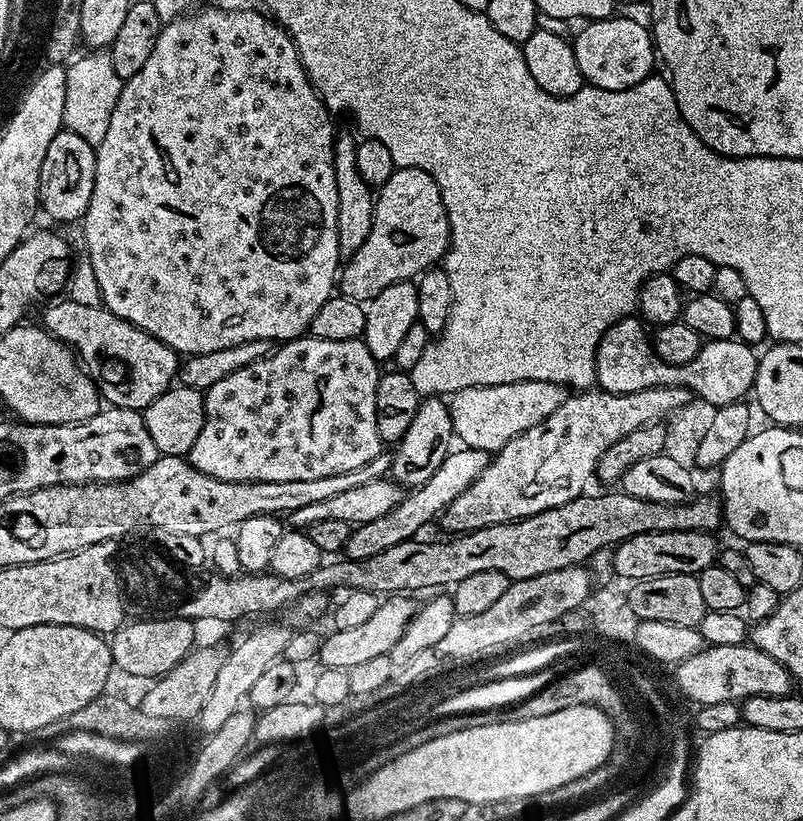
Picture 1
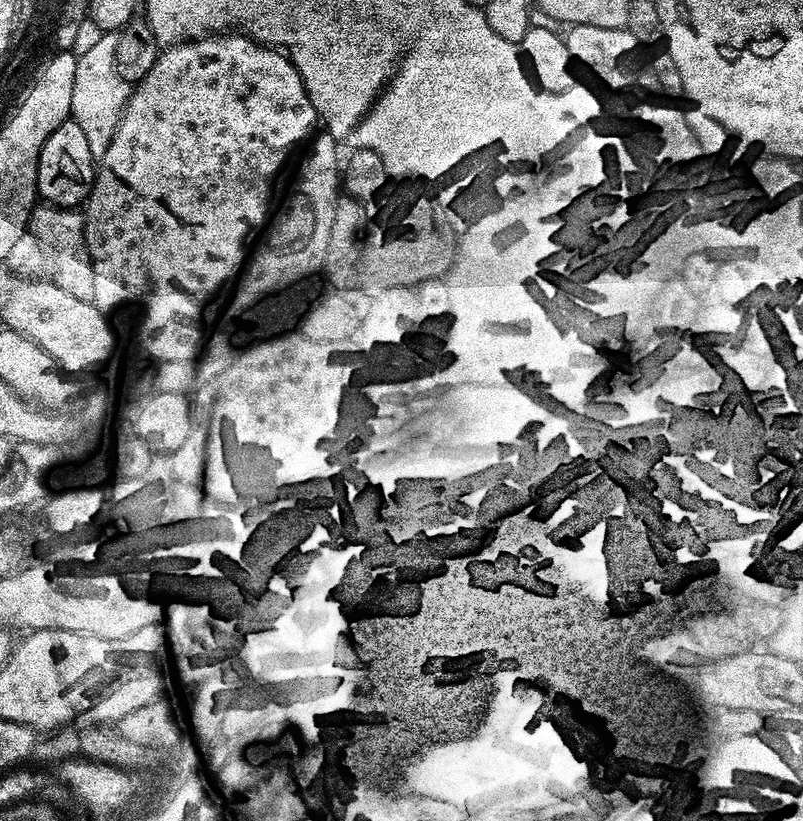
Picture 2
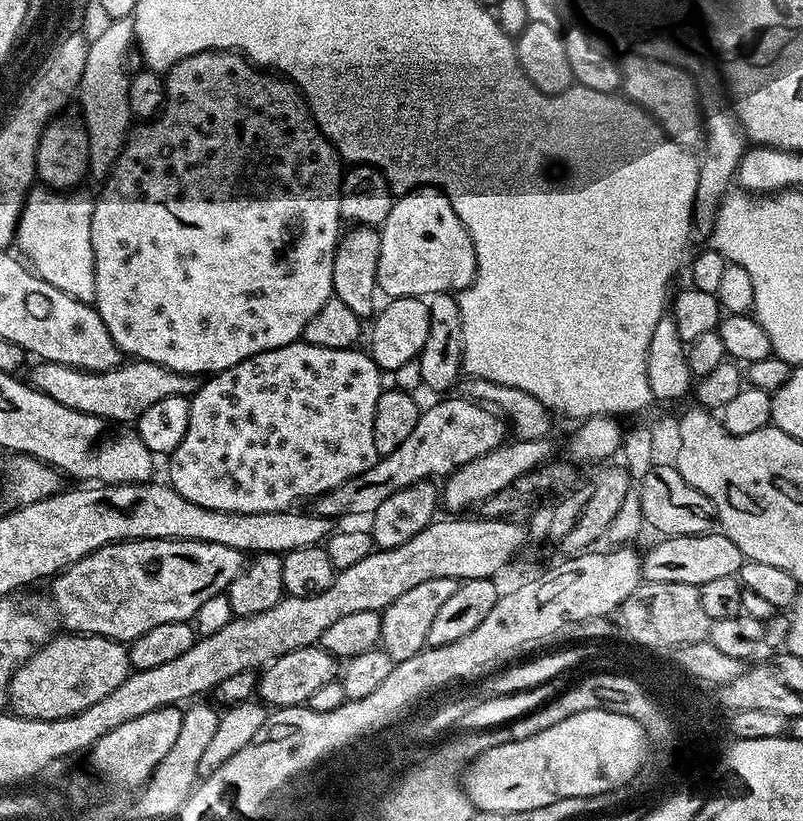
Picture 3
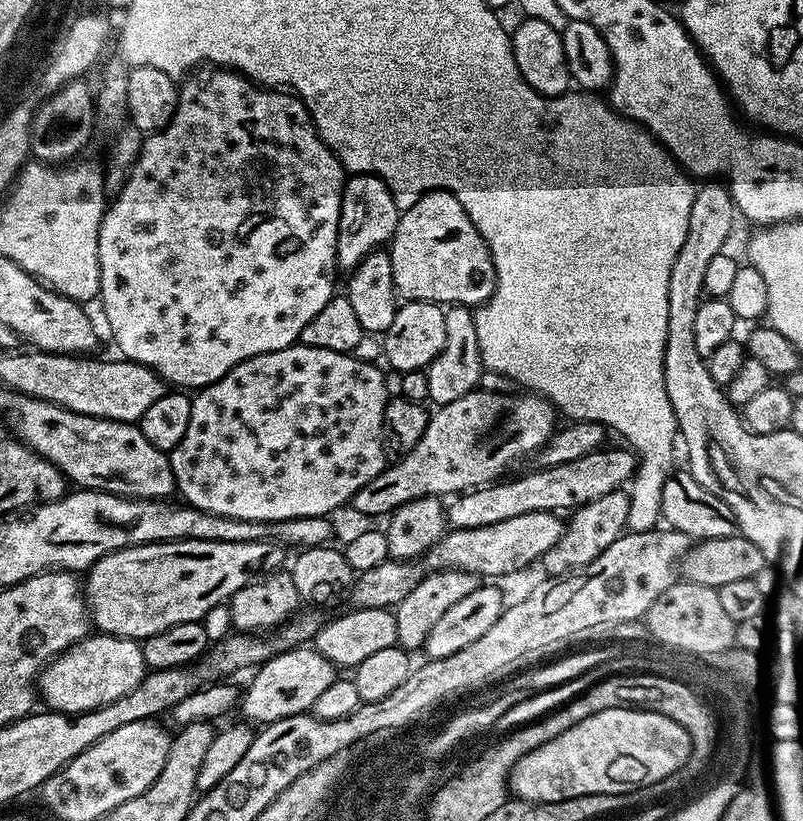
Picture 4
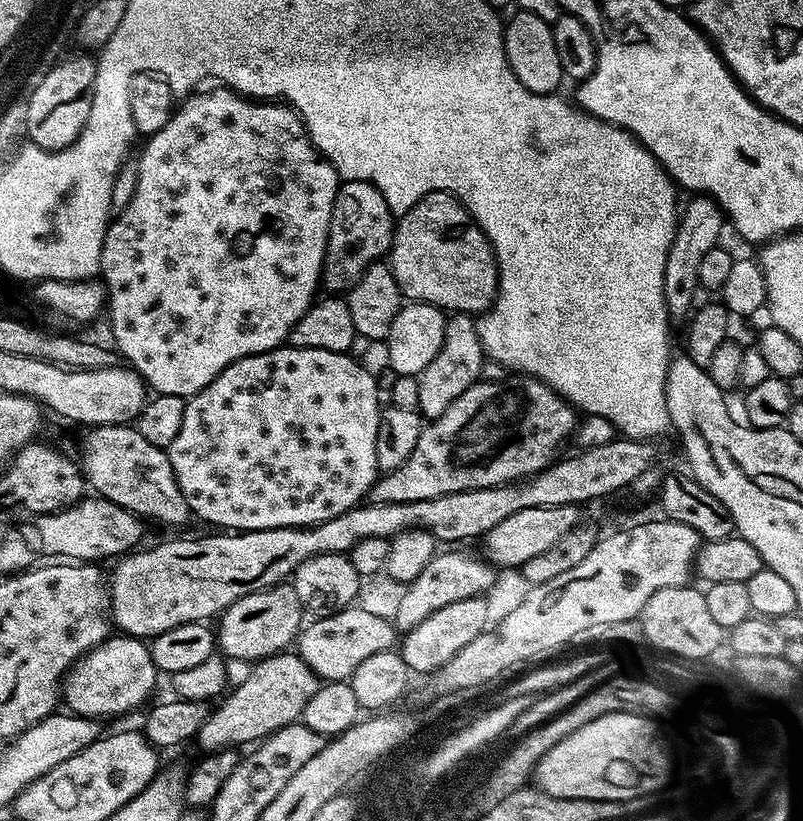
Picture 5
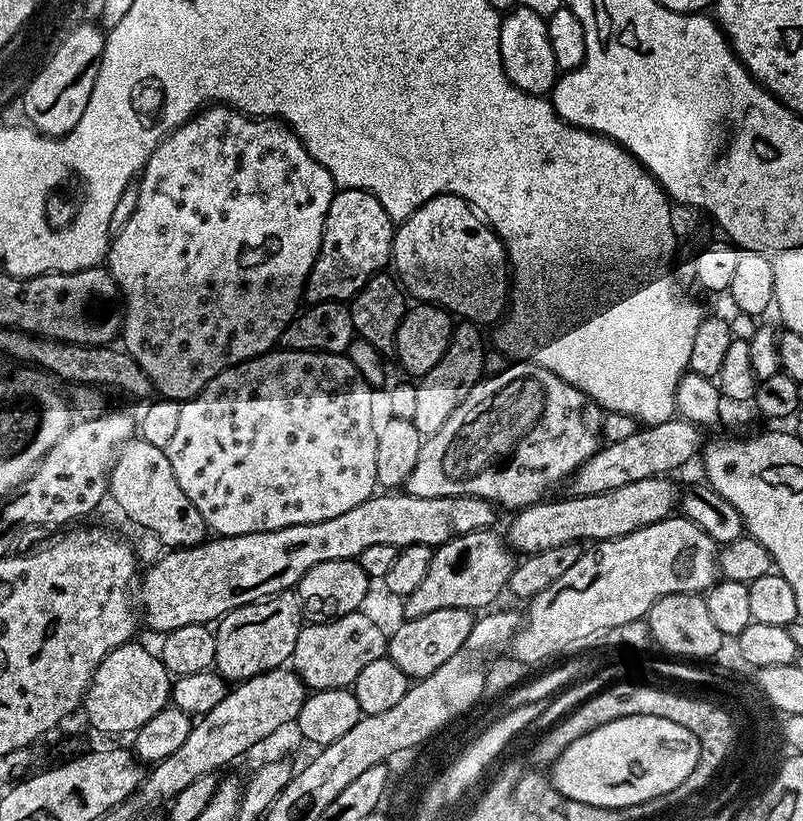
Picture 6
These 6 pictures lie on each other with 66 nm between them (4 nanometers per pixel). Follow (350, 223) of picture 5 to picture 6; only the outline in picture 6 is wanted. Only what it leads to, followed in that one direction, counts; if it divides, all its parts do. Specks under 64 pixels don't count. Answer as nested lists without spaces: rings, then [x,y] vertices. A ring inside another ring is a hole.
[[[341,188],[333,195],[326,214],[320,253],[310,270],[306,296],[311,303],[351,301],[370,282],[370,278],[389,267],[394,222],[382,210],[382,202],[366,190]]]

